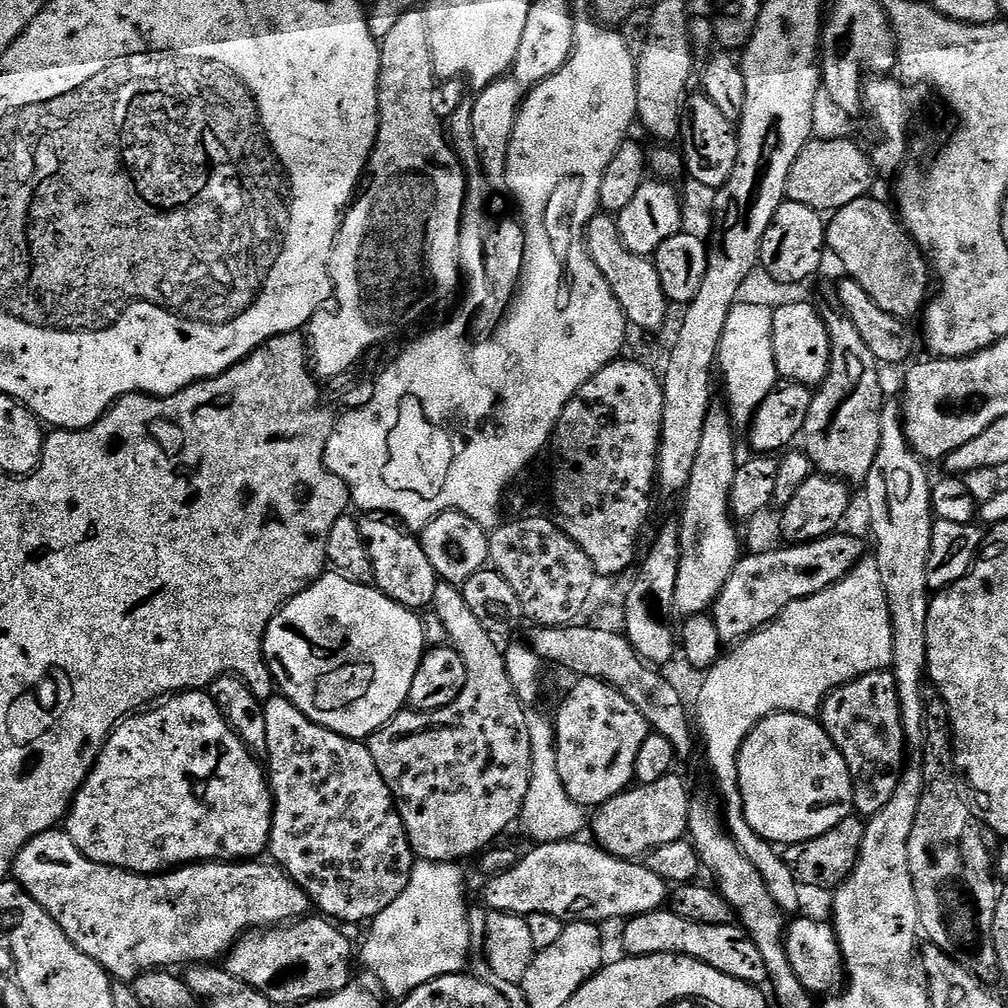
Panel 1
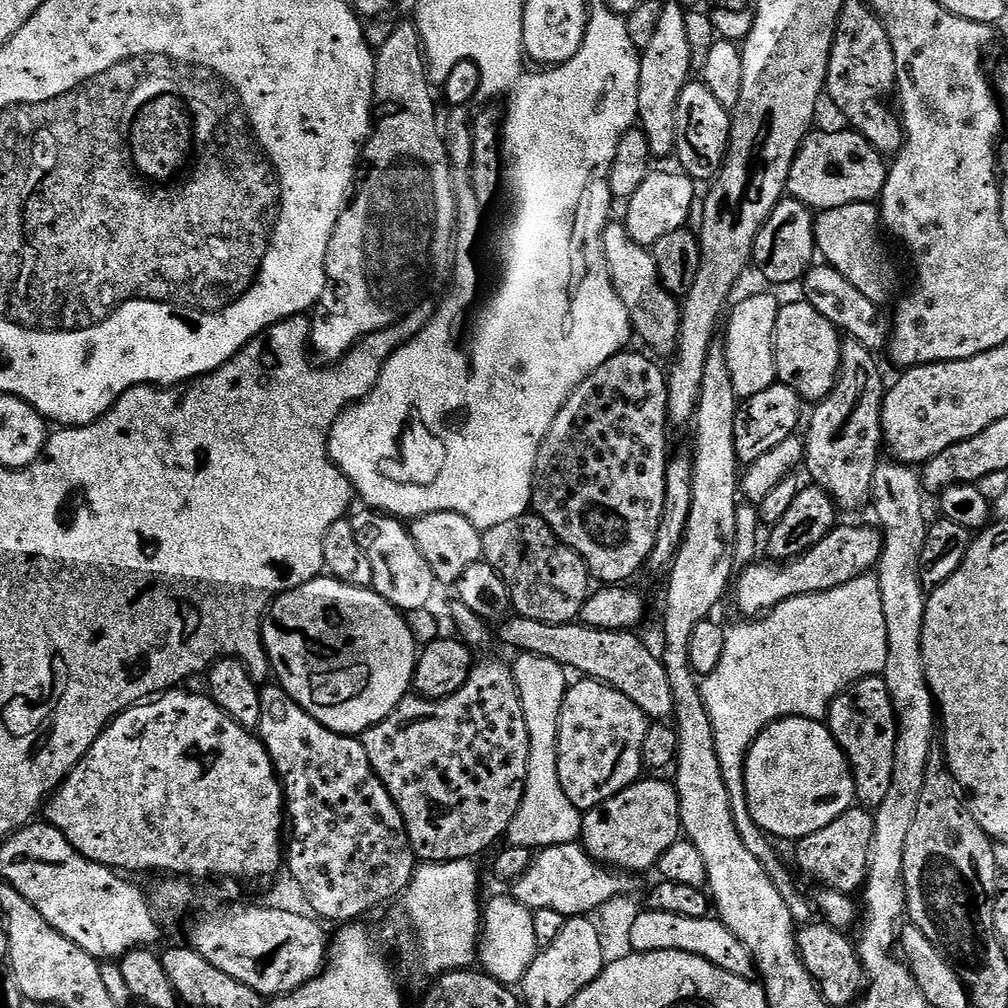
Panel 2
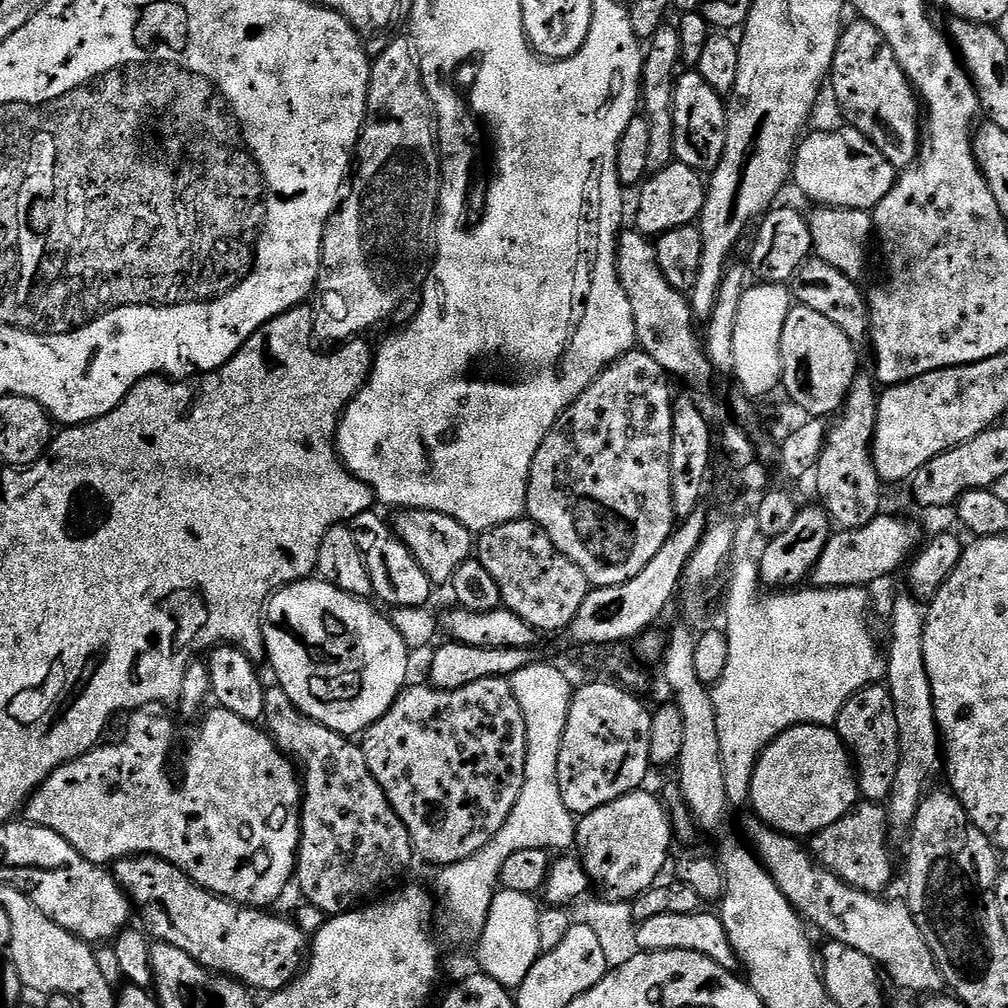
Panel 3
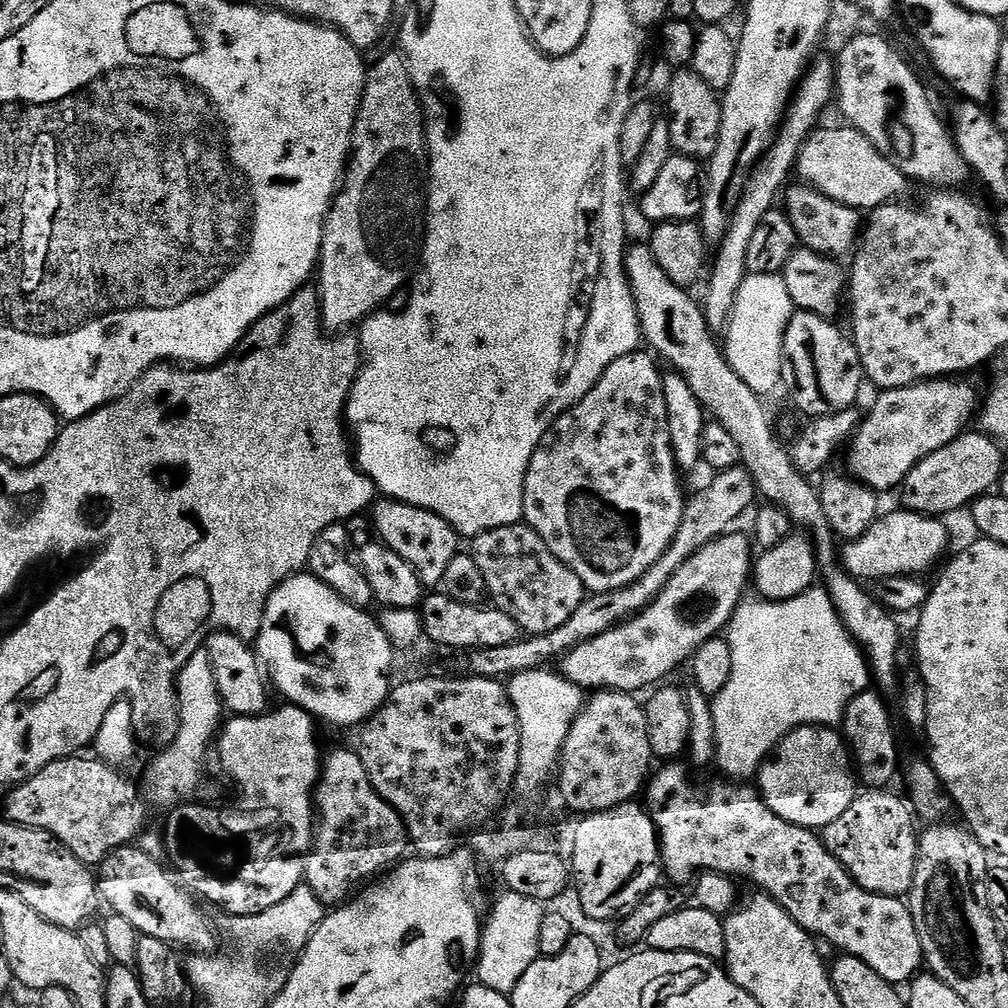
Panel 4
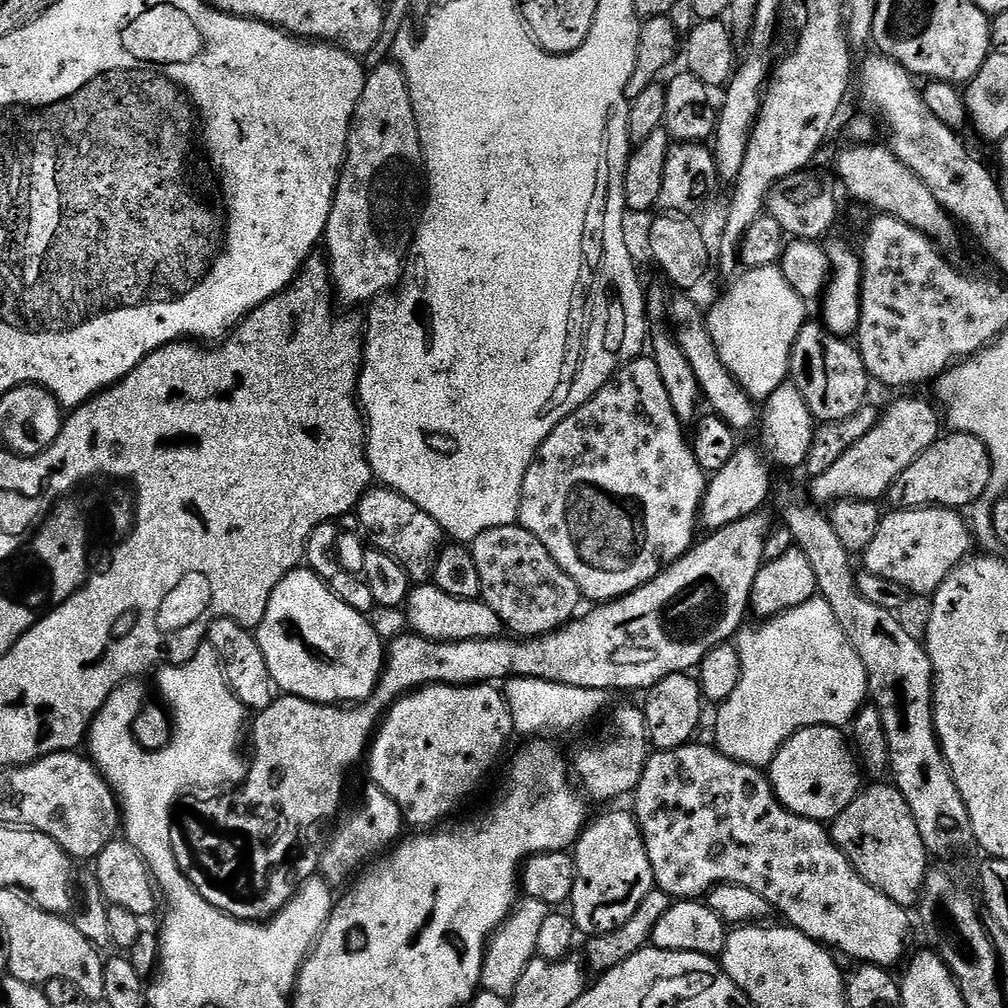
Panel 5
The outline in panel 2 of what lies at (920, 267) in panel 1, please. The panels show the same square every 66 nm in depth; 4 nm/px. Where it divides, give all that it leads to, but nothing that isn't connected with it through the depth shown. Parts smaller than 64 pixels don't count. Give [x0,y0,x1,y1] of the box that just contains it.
[816,203,896,306]

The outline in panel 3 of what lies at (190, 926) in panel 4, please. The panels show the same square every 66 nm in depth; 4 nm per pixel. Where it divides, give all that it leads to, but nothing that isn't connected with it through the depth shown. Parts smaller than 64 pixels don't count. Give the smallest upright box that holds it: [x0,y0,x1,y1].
[114,856,310,994]

